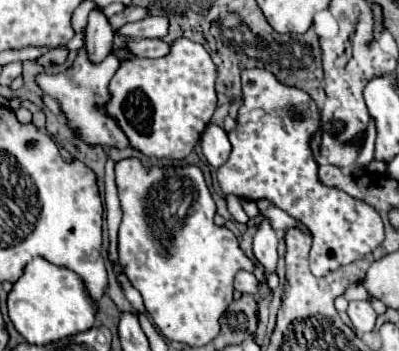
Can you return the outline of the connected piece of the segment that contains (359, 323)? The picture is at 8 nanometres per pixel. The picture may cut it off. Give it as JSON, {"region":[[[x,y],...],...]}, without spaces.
{"region":[[[367,300],[363,302],[349,302],[349,308],[347,308],[347,314],[357,330],[357,334],[363,334],[363,332],[371,332],[375,328],[375,310],[371,308],[371,304]]]}

